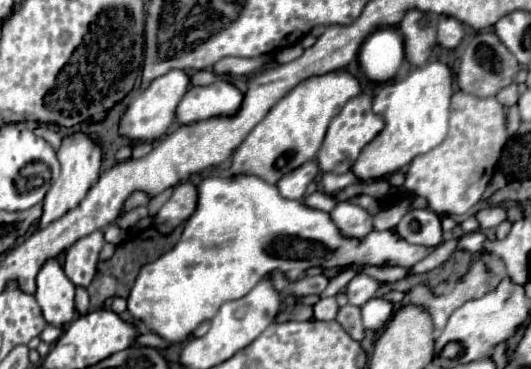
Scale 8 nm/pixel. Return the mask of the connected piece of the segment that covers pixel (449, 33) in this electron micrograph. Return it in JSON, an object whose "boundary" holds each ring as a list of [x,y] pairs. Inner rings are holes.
{"boundary":[[[452,16],[438,18],[438,46],[452,50],[460,44],[462,38],[464,38],[464,26],[460,20]]]}

